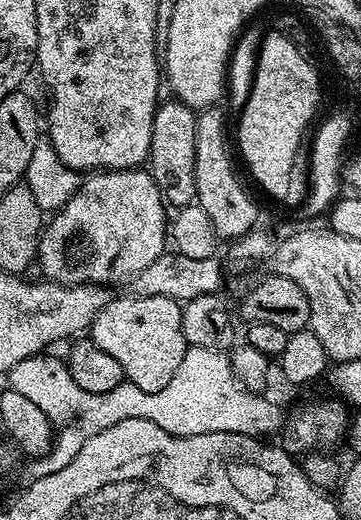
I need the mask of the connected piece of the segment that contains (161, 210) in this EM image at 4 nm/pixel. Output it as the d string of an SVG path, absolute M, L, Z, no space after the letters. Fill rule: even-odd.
M135 168L132 170L107 170L105 172L94 172L81 179L78 191L76 191L68 201L63 204L62 209L53 215L54 218L45 223L42 227L41 235L38 239L38 252L36 255L37 269L42 269L43 279L58 282L61 286L104 286L109 287L110 282L122 282L125 278L137 279L138 274L152 264L160 255L168 250L168 206L162 201L160 188L152 180L149 169Z

